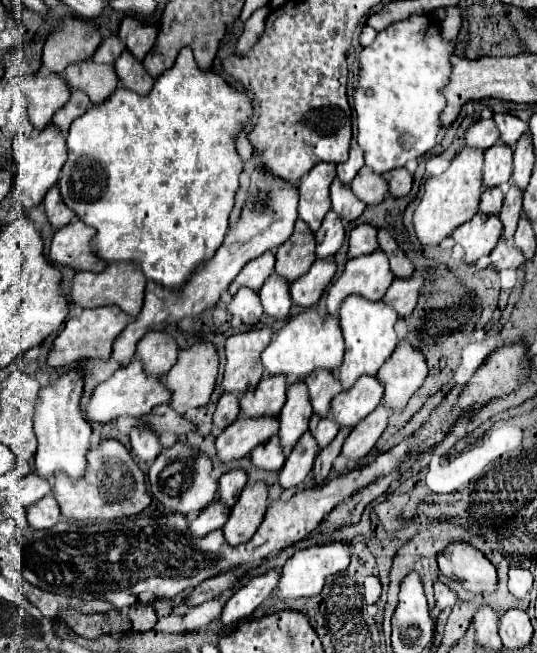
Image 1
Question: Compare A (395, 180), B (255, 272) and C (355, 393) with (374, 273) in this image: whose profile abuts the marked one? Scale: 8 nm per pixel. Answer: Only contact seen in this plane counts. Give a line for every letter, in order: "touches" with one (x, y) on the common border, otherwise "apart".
A: apart
B: apart
C: apart

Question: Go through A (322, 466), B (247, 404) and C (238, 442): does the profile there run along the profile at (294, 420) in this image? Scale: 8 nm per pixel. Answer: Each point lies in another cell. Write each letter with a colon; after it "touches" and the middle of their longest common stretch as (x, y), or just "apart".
A: apart
B: touches (284, 403)
C: touches (278, 425)

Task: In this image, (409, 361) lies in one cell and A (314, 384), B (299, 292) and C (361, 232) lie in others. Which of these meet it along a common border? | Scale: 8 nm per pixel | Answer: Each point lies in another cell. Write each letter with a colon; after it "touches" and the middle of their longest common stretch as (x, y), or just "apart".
A: apart
B: apart
C: apart

